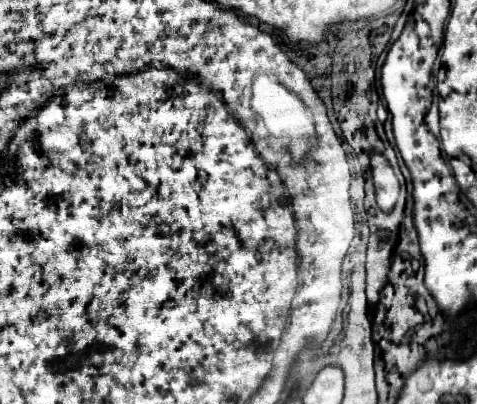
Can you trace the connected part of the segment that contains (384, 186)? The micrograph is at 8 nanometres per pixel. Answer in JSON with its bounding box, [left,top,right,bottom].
[372,154,400,212]

